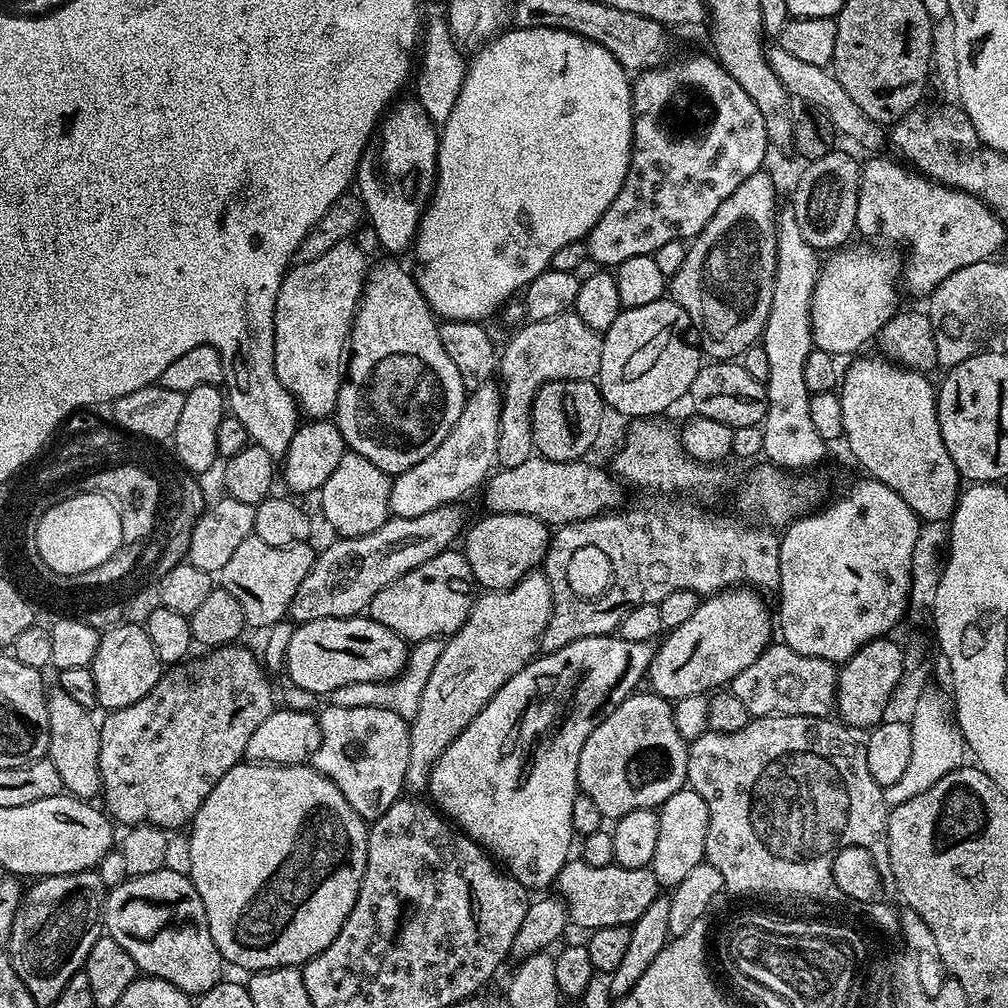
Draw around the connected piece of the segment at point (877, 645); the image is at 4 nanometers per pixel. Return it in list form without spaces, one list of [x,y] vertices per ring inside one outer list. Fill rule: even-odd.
[[[892,638],[866,642],[862,650],[839,665],[836,673],[835,715],[852,730],[875,728],[889,715],[888,703],[894,700],[895,687],[902,678],[905,661],[903,647],[896,645]]]

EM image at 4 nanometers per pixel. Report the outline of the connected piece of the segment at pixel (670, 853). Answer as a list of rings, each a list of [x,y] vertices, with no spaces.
[[[685,786],[666,798],[666,802],[658,809],[658,815],[658,842],[654,845],[654,858],[650,867],[656,875],[656,881],[665,889],[671,890],[678,882],[682,882],[682,878],[686,878],[686,873],[693,866],[705,863],[708,811],[706,802],[702,802],[698,793]]]

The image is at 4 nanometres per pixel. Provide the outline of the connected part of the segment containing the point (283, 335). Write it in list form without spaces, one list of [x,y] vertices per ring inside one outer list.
[[[347,239],[330,246],[322,258],[289,268],[280,284],[274,310],[274,370],[305,417],[322,420],[335,413],[348,337],[369,267],[370,260]]]

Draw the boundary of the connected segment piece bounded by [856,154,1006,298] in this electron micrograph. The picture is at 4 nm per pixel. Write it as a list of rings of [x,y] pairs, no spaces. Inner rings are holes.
[[[876,154],[863,161],[858,190],[856,232],[908,247],[902,284],[916,296],[927,297],[943,279],[962,266],[991,260],[1004,244],[1006,225],[968,192],[938,184],[927,176]]]

